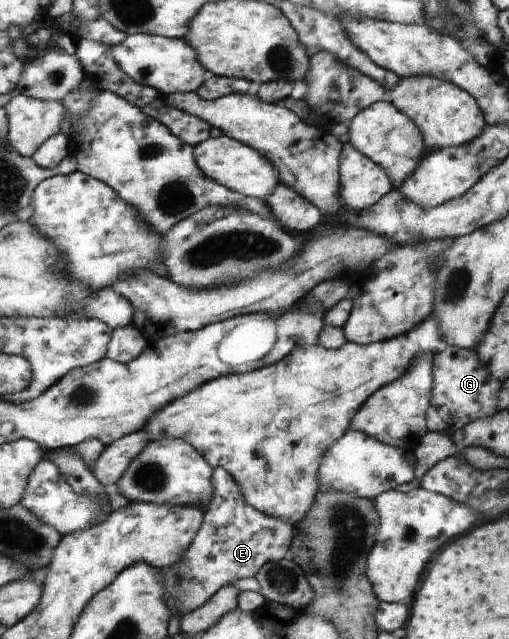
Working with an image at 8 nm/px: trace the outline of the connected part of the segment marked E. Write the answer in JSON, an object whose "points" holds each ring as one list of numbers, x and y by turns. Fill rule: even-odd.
{"points":[[216,466,213,470,213,498,206,505,207,512,203,518,203,524,188,548,185,556,172,568,162,569,165,578,165,601,173,610,180,610,181,615,202,606,210,600,215,592,233,580,253,577,258,569,268,561,276,562,289,557,289,546,292,540,293,526,282,519,268,516,255,508,252,508,242,496,240,487,234,477,227,470]]}

